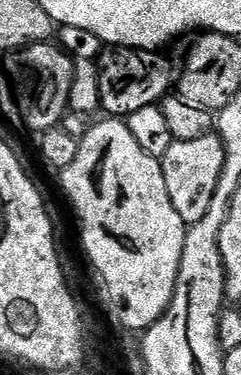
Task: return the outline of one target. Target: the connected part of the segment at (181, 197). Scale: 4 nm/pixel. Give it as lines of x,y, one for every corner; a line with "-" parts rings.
209,134
194,142
173,142
160,165
166,178
166,190
170,190
170,202
174,202
174,210
178,210
178,218
182,218
185,226
202,222
206,210
210,210
214,190
224,169
224,144
219,135

